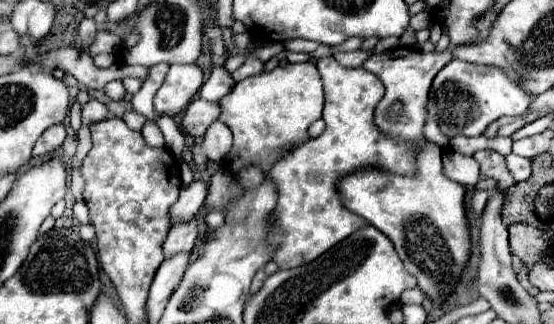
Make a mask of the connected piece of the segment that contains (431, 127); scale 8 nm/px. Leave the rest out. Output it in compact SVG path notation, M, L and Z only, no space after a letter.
M428 120L426 122L426 126L424 126L424 136L430 140L430 142L434 142L434 144L438 144L440 148L448 148L448 136L444 136L442 132L440 132L440 128L438 128L438 124L434 122L434 120Z

